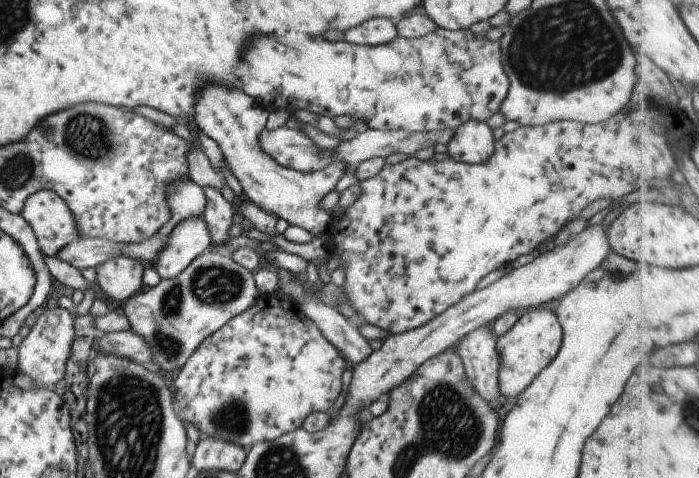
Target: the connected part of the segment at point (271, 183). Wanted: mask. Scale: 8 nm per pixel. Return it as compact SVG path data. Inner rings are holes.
M205 88L205 92L197 96L197 100L199 102L193 106L191 115L194 118L192 125L217 142L227 167L241 186L242 195L247 196L269 216L281 218L289 226L299 226L313 237L322 239L332 217L319 206L319 202L327 192L334 190L335 183L341 178L347 164L335 158L325 168L315 172L297 172L285 168L259 148L257 138L265 126L269 111L257 106L237 88L231 92L221 88Z

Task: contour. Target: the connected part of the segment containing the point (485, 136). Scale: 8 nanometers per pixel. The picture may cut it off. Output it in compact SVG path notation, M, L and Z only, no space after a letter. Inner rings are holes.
M467 119L454 129L454 138L445 146L448 156L457 162L483 164L493 154L495 141L485 121Z

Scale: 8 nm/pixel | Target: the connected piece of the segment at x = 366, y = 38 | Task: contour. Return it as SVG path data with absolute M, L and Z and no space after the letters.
M373 18L361 26L349 28L343 34L343 38L349 44L377 46L391 42L397 35L395 24L389 18L379 18L379 20Z

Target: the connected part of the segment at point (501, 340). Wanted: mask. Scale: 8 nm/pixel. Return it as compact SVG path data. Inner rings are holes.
M543 308L526 309L513 326L495 337L495 350L499 350L498 392L503 396L517 396L537 376L557 354L561 344L561 328L557 317L551 310Z

